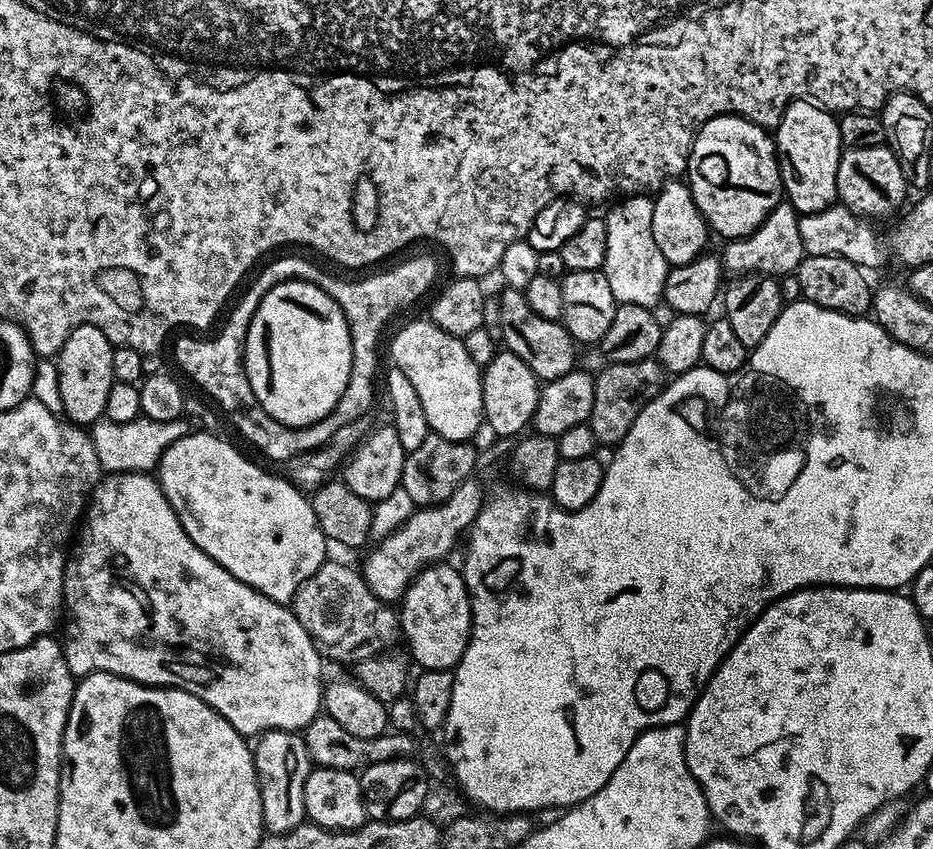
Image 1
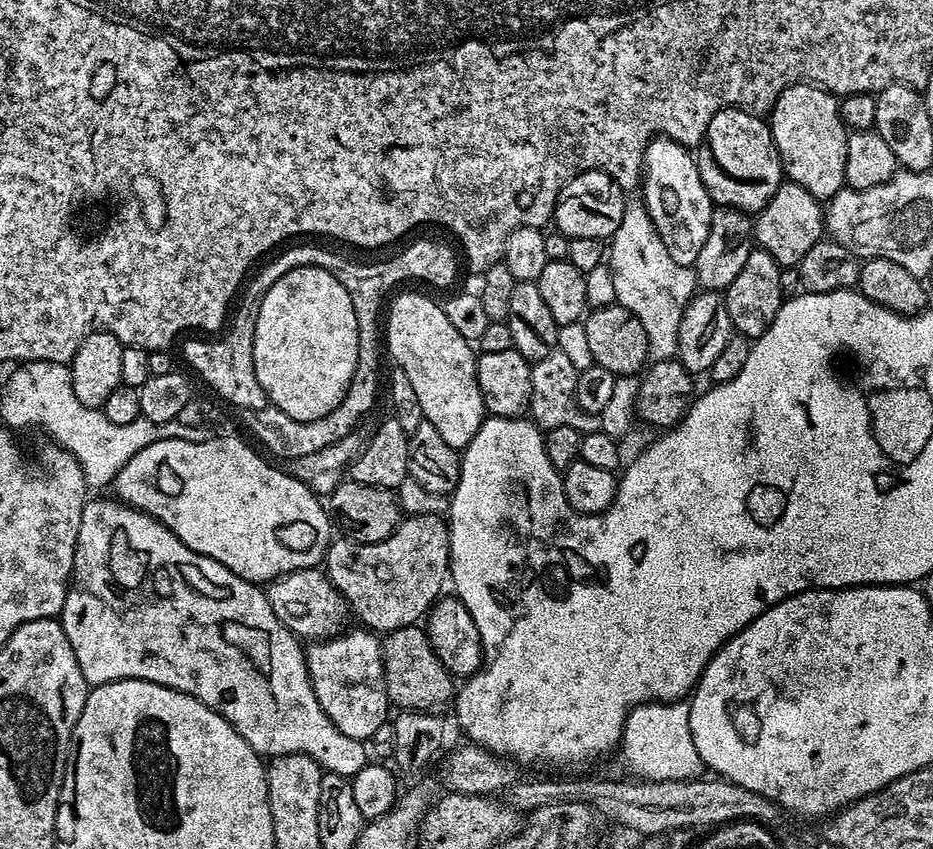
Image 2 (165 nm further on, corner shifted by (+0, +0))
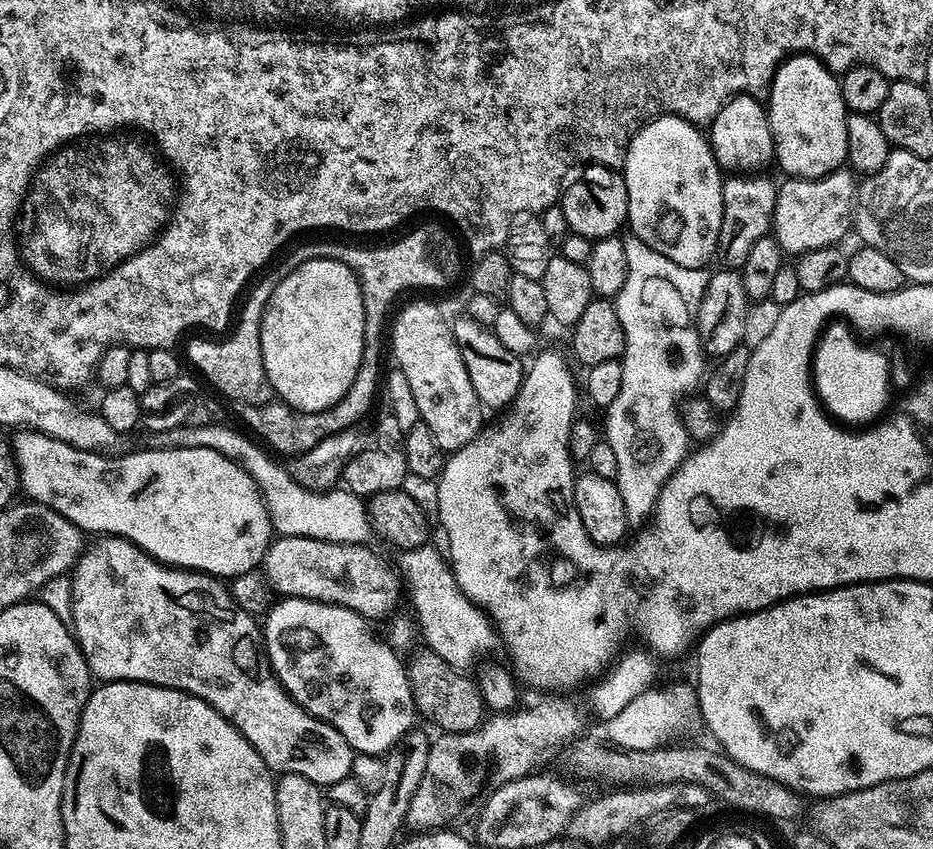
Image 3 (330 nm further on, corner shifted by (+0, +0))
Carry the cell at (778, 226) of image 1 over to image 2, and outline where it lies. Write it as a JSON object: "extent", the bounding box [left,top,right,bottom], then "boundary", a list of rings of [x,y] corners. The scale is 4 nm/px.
{"extent":[754,182,826,266],"boundary":[[[791,182],[781,183],[780,189],[770,198],[765,208],[760,209],[754,220],[754,240],[765,248],[781,266],[799,265],[801,258],[826,232],[826,212],[821,201],[816,200],[802,186]]]}

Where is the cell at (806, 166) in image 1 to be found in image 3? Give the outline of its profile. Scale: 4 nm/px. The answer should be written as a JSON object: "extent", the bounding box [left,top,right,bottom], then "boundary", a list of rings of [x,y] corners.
{"extent":[766,54,849,180],"boundary":[[[797,54],[787,57],[776,77],[772,79],[772,86],[766,96],[766,115],[768,125],[772,131],[772,151],[775,163],[788,178],[802,180],[817,180],[837,171],[848,159],[846,146],[846,126],[849,111],[844,107],[840,93],[839,79],[817,57],[811,54]]]}

